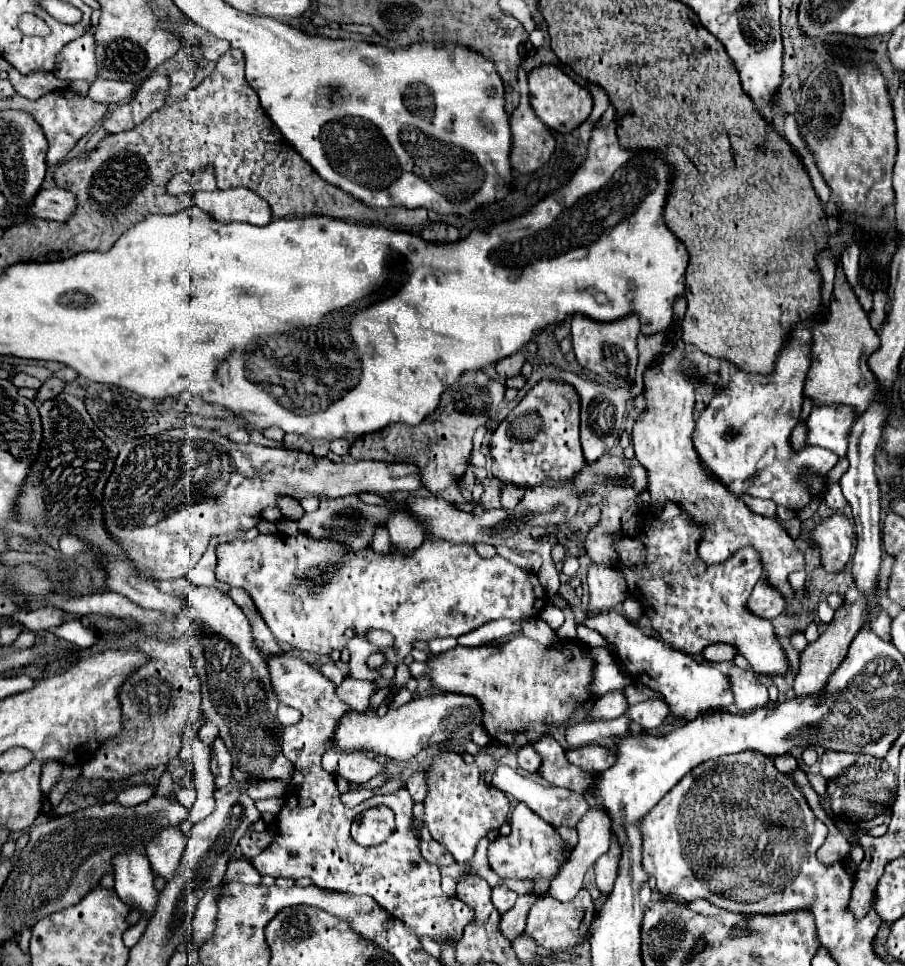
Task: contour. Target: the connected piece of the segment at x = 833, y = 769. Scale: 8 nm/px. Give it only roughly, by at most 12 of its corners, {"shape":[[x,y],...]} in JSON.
{"shape":[[826,751],[820,757],[820,773],[836,779],[856,761],[854,753]]}

